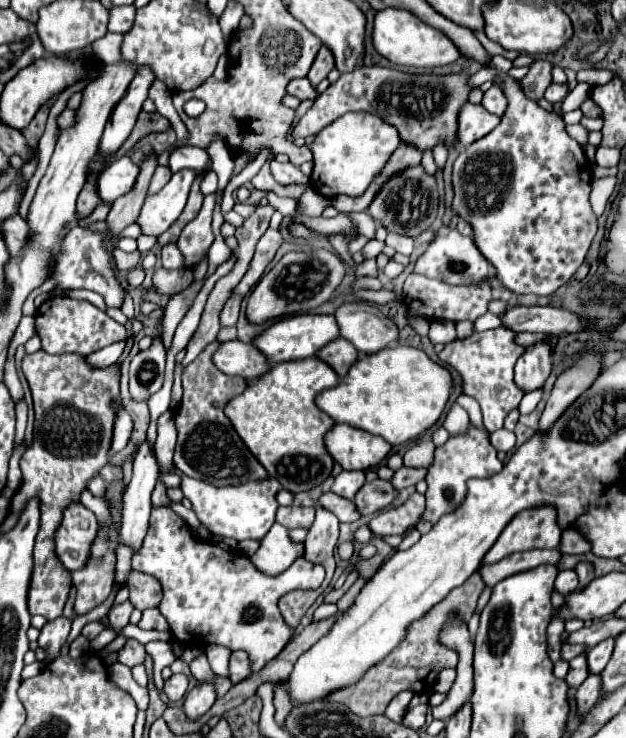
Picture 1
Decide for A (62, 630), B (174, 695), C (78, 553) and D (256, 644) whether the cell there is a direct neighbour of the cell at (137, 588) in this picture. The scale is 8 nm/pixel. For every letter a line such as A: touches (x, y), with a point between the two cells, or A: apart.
A: apart
B: apart
C: apart
D: touches (155, 579)

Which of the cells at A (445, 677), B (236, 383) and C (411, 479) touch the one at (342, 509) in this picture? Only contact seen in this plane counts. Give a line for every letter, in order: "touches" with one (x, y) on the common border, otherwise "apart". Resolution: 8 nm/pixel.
A: apart
B: apart
C: apart

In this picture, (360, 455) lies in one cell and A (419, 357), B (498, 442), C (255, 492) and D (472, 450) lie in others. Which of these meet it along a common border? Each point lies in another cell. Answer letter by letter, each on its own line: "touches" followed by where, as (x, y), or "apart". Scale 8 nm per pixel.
A: touches (368, 432)
B: apart
C: apart
D: apart

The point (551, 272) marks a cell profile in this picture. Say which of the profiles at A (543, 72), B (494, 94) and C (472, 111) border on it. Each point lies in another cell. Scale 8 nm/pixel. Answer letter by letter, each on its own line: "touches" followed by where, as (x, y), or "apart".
A: touches (525, 93)
B: touches (504, 96)
C: touches (484, 135)

